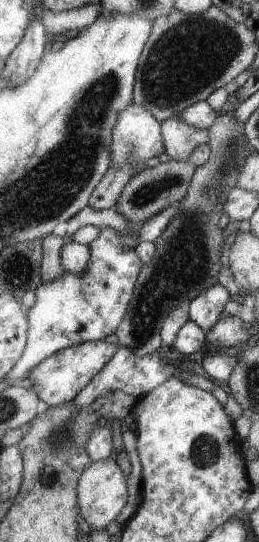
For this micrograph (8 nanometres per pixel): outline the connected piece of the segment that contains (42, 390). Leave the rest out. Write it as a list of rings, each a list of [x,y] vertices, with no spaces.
[[[100,340],[81,343],[81,345],[67,347],[53,353],[29,373],[27,378],[35,383],[31,385],[31,389],[38,394],[46,407],[66,404],[79,396],[79,393],[110,363],[111,357],[114,357],[117,351],[119,351],[119,345]]]

